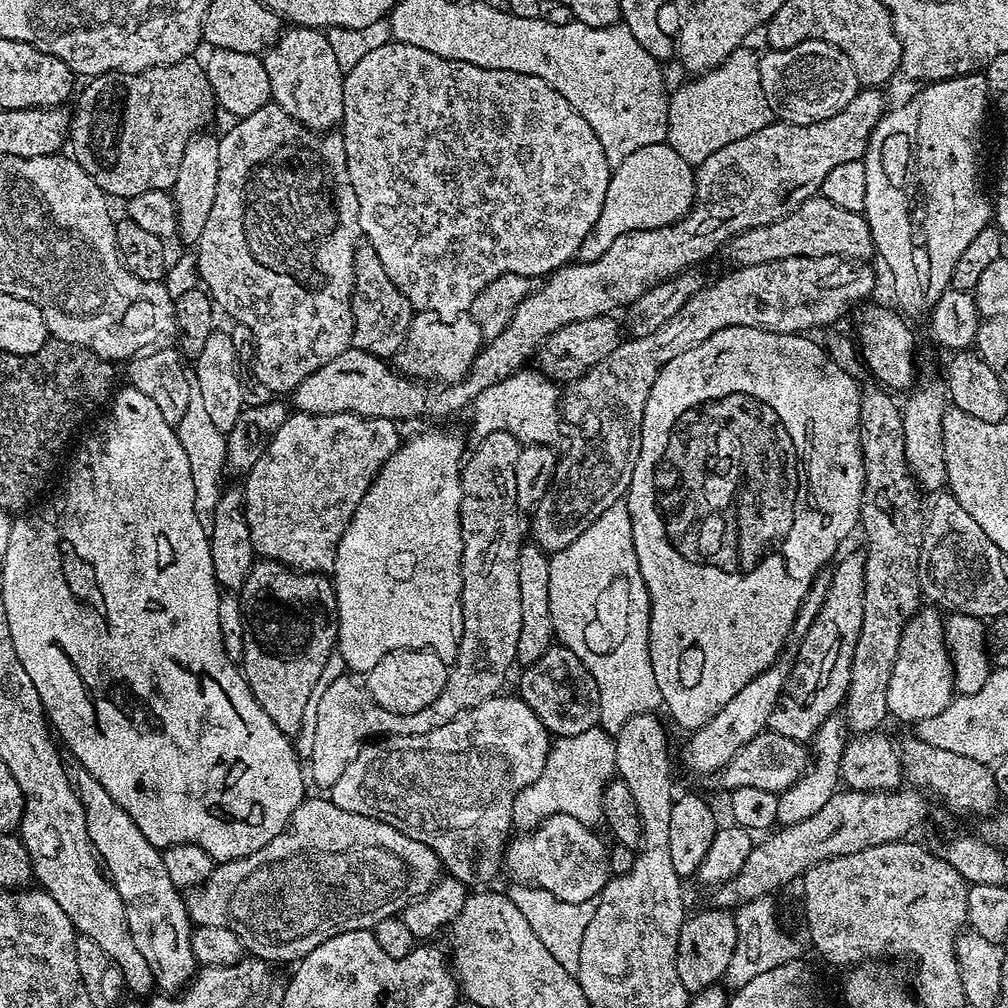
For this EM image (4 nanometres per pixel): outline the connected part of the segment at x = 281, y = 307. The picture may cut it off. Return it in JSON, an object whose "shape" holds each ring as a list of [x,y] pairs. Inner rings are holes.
{"shape":[[[275,102],[262,105],[254,114],[241,116],[236,124],[225,136],[219,137],[218,146],[218,190],[214,194],[214,207],[210,209],[210,219],[206,222],[206,230],[202,230],[202,238],[196,252],[196,268],[200,271],[203,287],[217,305],[224,307],[228,316],[233,316],[236,324],[246,326],[256,340],[256,362],[254,371],[256,382],[261,388],[272,394],[291,394],[296,387],[314,370],[322,370],[326,362],[334,362],[338,354],[348,351],[352,347],[352,331],[354,318],[352,317],[352,293],[354,286],[354,258],[358,241],[361,239],[360,219],[358,218],[358,198],[354,194],[354,186],[350,182],[350,174],[346,166],[346,150],[344,137],[339,131],[329,130],[317,134],[311,128],[300,124],[286,110],[279,108]],[[296,272],[328,272],[328,296],[320,296],[320,284],[316,284],[316,296],[308,296],[312,292],[312,284],[304,284],[304,280],[312,280],[312,276],[296,276]]]}

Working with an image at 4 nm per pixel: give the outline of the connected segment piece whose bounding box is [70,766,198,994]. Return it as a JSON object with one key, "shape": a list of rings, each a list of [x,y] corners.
{"shape":[[[79,766],[73,767],[70,775],[72,787],[76,789],[78,798],[84,807],[86,830],[90,834],[90,842],[96,848],[97,857],[102,861],[108,879],[112,881],[112,885],[118,890],[118,894],[124,903],[130,934],[134,938],[134,946],[138,946],[142,958],[146,958],[146,966],[150,966],[150,970],[156,979],[155,987],[164,994],[179,993],[192,983],[198,971],[192,949],[194,925],[188,916],[188,906],[182,899],[181,889],[176,888],[174,882],[170,882],[170,874],[166,874],[161,849],[154,847],[144,837],[142,830],[138,830],[138,826],[134,826],[130,816],[110,798],[110,794],[106,794],[103,786],[86,769]]]}

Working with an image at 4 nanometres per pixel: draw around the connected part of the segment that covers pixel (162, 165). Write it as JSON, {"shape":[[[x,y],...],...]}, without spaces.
{"shape":[[[192,58],[159,64],[144,72],[107,72],[85,83],[88,85],[80,92],[76,113],[70,116],[70,156],[109,197],[121,196],[121,201],[127,202],[152,190],[171,190],[178,178],[178,166],[182,166],[186,146],[197,132],[209,127],[212,111],[218,108],[216,96],[205,65],[188,59]]]}

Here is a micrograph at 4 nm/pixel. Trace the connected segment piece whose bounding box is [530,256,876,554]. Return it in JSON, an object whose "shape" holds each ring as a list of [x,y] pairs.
{"shape":[[[823,256],[822,258],[786,258],[766,262],[758,266],[745,268],[733,267],[721,280],[707,283],[705,287],[654,334],[637,340],[625,339],[598,366],[586,374],[571,381],[559,397],[559,419],[562,421],[562,436],[568,439],[568,449],[559,457],[556,465],[555,479],[564,480],[564,496],[547,494],[530,512],[532,518],[531,539],[544,552],[555,554],[566,550],[592,523],[601,515],[603,508],[625,499],[630,482],[634,478],[634,466],[640,457],[640,423],[644,417],[646,398],[654,386],[656,376],[674,358],[702,346],[710,334],[718,334],[723,328],[746,326],[747,328],[764,328],[768,332],[786,332],[789,334],[808,334],[811,328],[827,329],[835,325],[839,316],[844,316],[852,307],[863,305],[869,299],[876,276],[872,273],[871,263],[863,260],[848,260],[845,256]]]}

